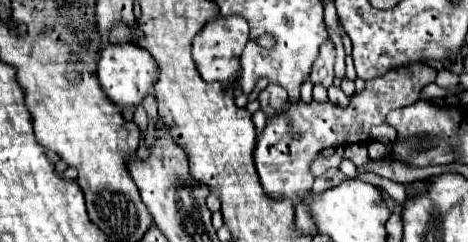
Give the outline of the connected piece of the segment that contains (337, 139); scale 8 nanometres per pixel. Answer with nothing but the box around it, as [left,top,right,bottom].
[253,65,437,207]

